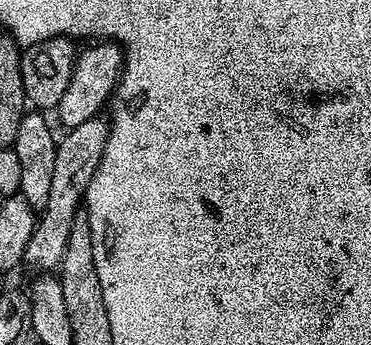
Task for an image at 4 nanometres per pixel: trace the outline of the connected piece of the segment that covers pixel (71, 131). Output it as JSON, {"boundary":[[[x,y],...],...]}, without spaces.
{"boundary":[[[99,115],[86,118],[82,126],[69,128],[63,133],[64,137],[59,137],[54,158],[54,182],[50,182],[50,198],[44,203],[34,234],[30,234],[30,242],[26,246],[24,264],[27,267],[40,268],[36,270],[44,274],[59,269],[66,254],[66,238],[70,238],[70,226],[81,209],[84,193],[90,186],[90,178],[94,178],[94,170],[98,170],[102,150],[106,150],[108,126],[109,121]]]}

